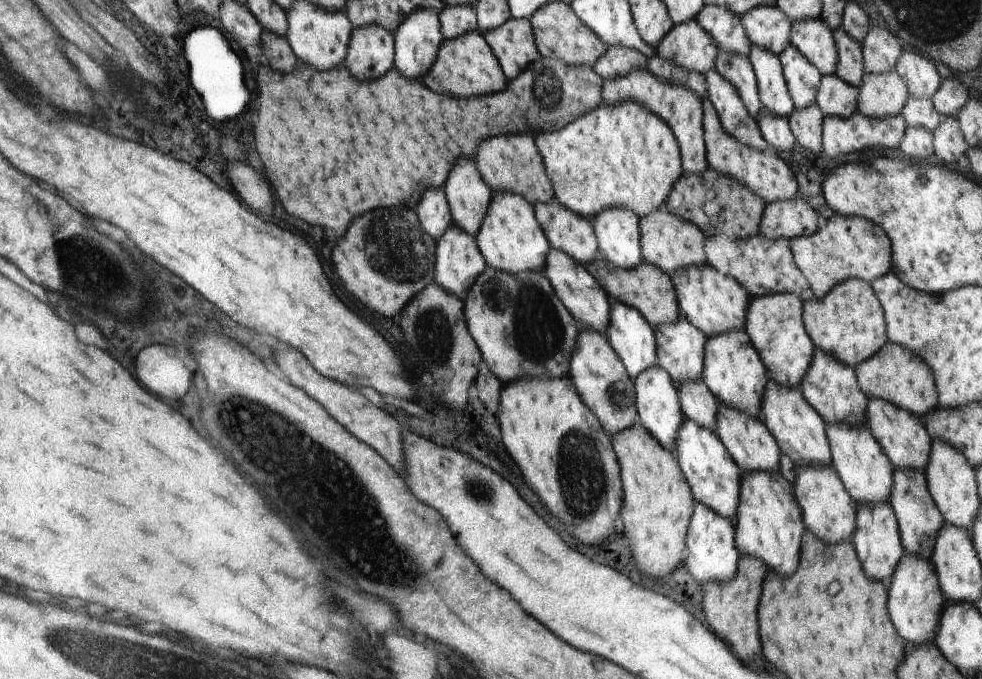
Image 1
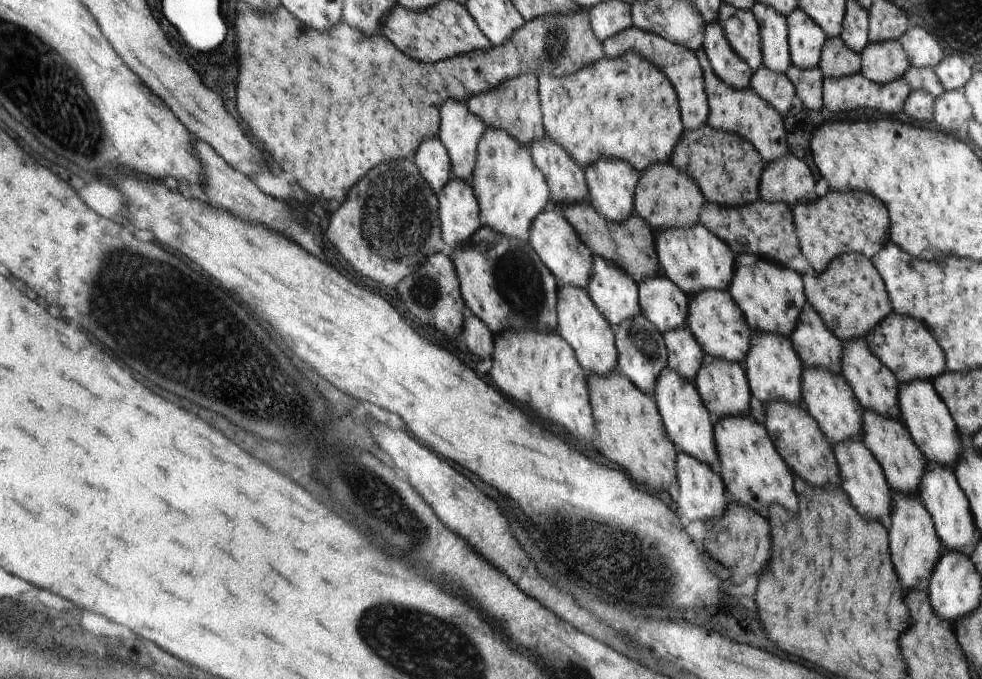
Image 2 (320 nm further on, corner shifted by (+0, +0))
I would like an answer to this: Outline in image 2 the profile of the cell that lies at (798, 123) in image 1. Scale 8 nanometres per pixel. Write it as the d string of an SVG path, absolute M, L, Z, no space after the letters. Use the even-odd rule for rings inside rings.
M794 63L785 72L794 85L796 95L812 112L820 115L824 111L823 72L816 65L809 69L798 68Z

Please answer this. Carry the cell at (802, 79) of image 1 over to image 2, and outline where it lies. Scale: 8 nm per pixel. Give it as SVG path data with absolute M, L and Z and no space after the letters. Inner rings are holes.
M800 7L786 18L791 62L809 69L819 64L828 40L822 26Z

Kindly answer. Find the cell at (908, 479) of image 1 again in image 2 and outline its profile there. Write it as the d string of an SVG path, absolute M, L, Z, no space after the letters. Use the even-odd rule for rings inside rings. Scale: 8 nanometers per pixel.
M864 409L864 428L862 438L874 458L885 470L886 478L895 493L918 494L921 478L924 477L926 458L913 441L908 427L900 418L883 415L874 409Z

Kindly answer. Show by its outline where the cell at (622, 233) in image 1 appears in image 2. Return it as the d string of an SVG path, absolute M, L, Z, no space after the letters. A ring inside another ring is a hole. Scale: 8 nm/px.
M604 158L602 162L593 162L585 170L586 182L589 182L589 202L606 220L624 221L636 211L634 193L640 172L624 160Z

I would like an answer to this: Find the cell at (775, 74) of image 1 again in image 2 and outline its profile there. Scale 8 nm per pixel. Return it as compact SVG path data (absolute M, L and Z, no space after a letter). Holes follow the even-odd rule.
M756 2L751 11L760 27L763 65L785 73L792 63L785 16L761 2Z

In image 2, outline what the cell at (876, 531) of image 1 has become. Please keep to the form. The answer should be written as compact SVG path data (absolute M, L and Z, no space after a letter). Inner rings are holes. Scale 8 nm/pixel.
M850 439L836 443L833 447L833 453L837 457L837 463L840 466L841 487L849 495L849 498L855 509L866 514L866 517L874 517L887 523L890 510L890 488L888 488L887 478L884 478L882 467L873 453L864 443L864 440Z

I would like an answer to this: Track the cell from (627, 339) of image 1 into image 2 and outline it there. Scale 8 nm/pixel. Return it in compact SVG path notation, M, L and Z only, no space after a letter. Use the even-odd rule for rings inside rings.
M594 255L594 278L589 279L586 289L590 298L615 328L640 312L639 288L616 263Z

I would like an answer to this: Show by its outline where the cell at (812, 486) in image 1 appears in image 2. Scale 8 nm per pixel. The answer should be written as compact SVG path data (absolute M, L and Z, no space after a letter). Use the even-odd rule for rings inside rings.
M777 400L767 402L764 407L766 414L763 425L791 469L812 486L840 485L840 466L833 453L832 444L822 432L817 420L809 414L803 404Z

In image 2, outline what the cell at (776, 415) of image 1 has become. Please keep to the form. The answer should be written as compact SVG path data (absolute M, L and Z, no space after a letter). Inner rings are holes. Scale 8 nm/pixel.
M752 331L750 342L754 342L754 346L749 346L750 354L745 356L744 365L748 371L754 396L764 405L777 400L802 403L801 384L804 376L804 364L795 350L792 340L781 334Z

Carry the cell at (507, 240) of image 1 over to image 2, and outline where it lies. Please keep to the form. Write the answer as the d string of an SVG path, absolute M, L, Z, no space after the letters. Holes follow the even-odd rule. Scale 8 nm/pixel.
M496 127L485 128L476 147L476 162L470 184L478 198L482 225L498 231L502 236L528 242L534 220L551 204L551 194L542 171L535 165L530 149L519 143L508 131Z

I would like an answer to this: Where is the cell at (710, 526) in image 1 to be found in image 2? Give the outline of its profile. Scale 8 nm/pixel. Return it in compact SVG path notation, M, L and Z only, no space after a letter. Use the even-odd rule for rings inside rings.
M680 451L677 460L677 480L674 484L674 495L680 520L684 523L696 519L704 521L725 513L725 510L728 509L726 494L724 494L727 488L724 488L725 482L722 482L722 479L718 471L708 463L694 458L694 455Z

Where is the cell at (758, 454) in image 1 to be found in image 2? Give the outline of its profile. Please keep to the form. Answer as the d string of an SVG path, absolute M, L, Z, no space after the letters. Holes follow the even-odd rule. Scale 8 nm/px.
M706 353L703 363L692 381L696 384L703 402L715 419L725 417L726 415L746 415L748 417L751 388L748 388L746 375L738 362L719 359L714 355Z

